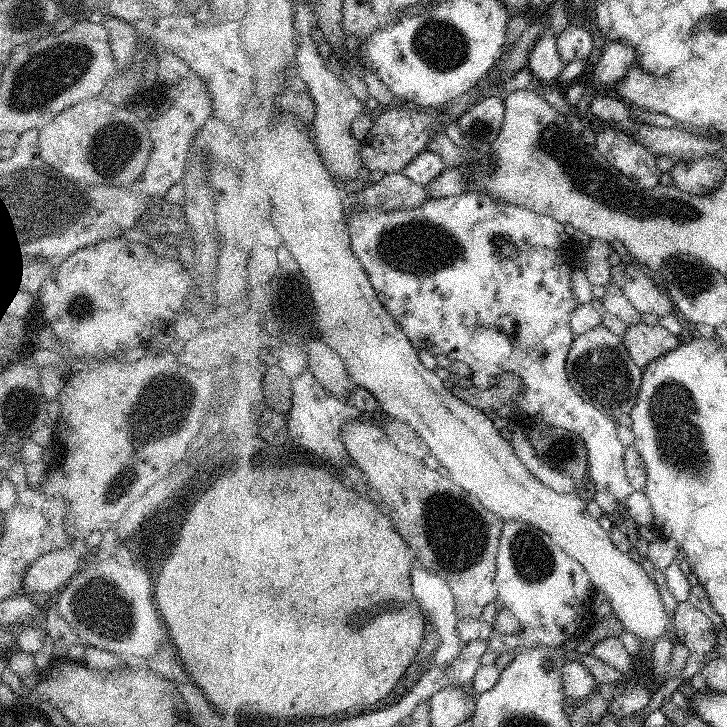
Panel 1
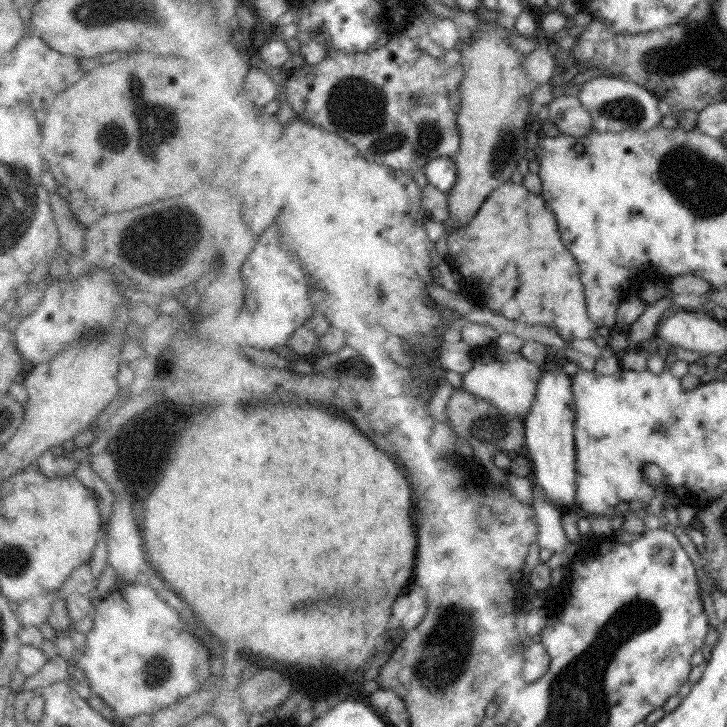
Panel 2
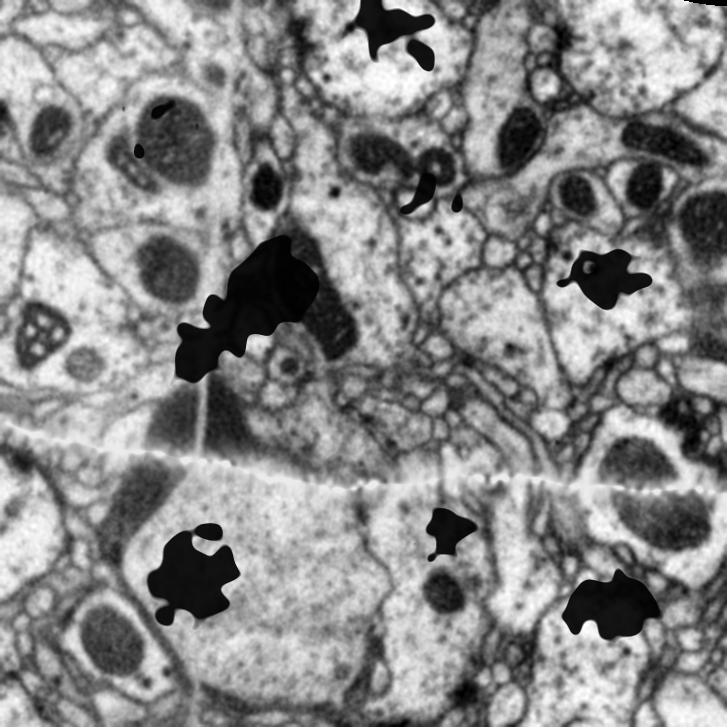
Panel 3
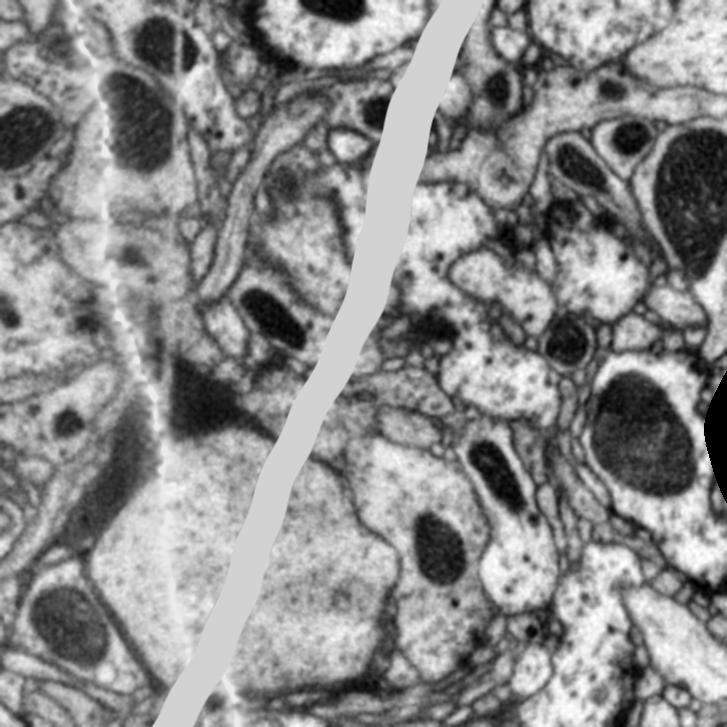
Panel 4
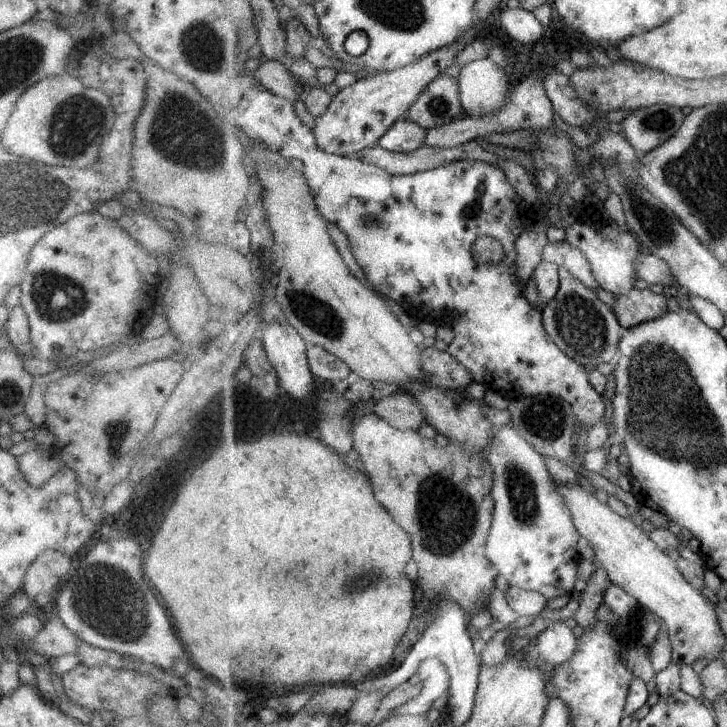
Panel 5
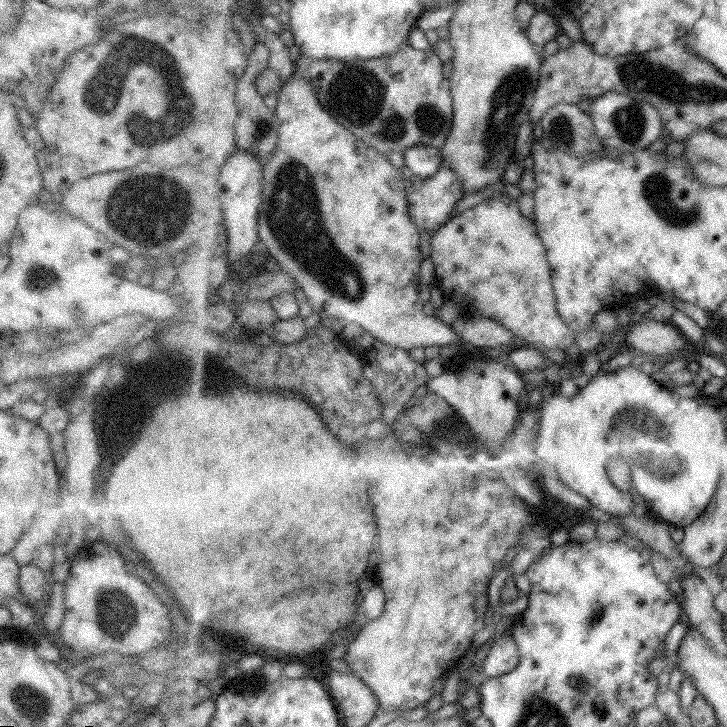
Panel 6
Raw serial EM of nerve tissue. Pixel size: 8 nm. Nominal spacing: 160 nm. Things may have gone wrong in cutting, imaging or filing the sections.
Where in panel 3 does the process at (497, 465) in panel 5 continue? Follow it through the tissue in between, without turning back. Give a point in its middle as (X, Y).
(530, 580)

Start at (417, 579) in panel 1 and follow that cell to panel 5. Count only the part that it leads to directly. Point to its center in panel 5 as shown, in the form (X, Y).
(448, 638)

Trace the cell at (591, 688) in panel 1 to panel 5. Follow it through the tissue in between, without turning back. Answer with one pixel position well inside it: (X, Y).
(556, 645)

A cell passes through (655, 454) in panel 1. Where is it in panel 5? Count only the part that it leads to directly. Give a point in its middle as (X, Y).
(673, 408)

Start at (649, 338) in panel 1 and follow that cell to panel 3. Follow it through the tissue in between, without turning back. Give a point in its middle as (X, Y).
(640, 387)

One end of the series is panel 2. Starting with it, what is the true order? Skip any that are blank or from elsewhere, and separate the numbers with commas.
2, 6, 3, 4, 5, 1

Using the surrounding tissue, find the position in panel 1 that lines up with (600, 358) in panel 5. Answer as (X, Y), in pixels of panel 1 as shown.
(621, 400)

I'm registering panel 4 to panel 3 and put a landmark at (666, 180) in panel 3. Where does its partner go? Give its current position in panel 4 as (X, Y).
(647, 131)

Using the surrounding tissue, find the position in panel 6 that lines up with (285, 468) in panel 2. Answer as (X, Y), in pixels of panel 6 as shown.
(247, 440)

